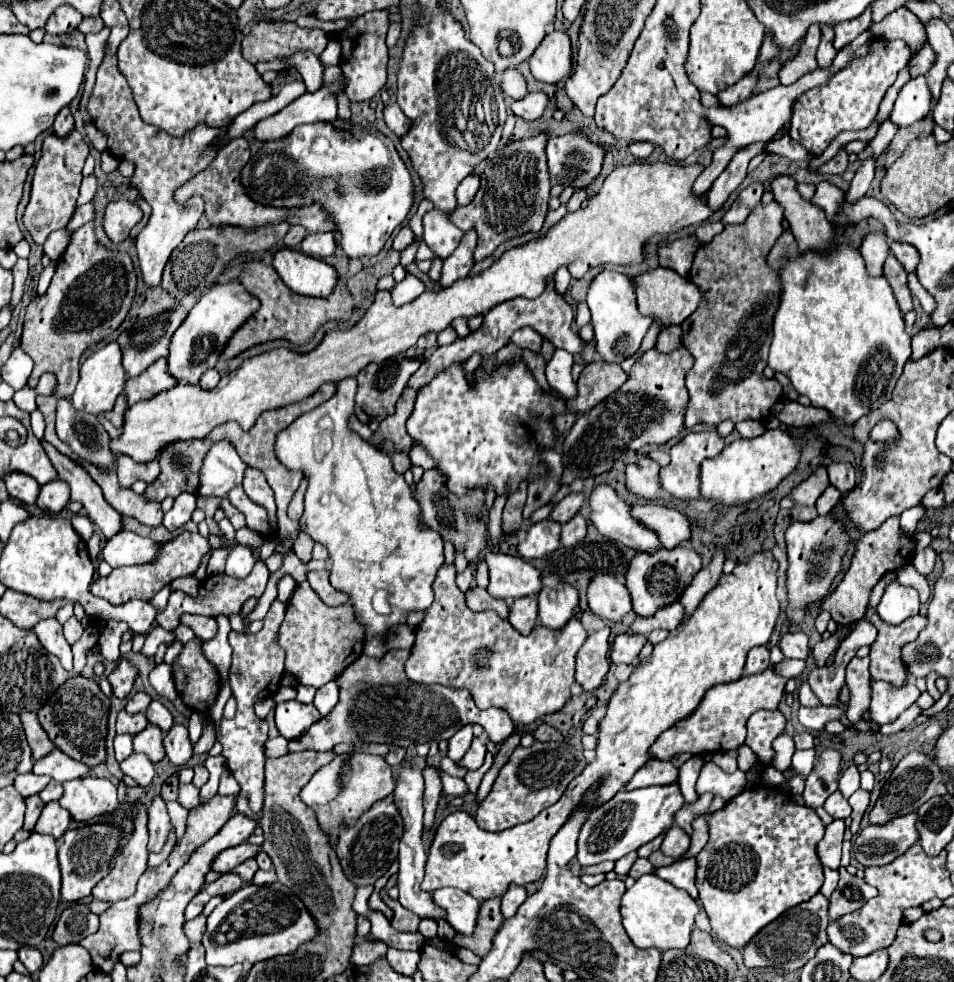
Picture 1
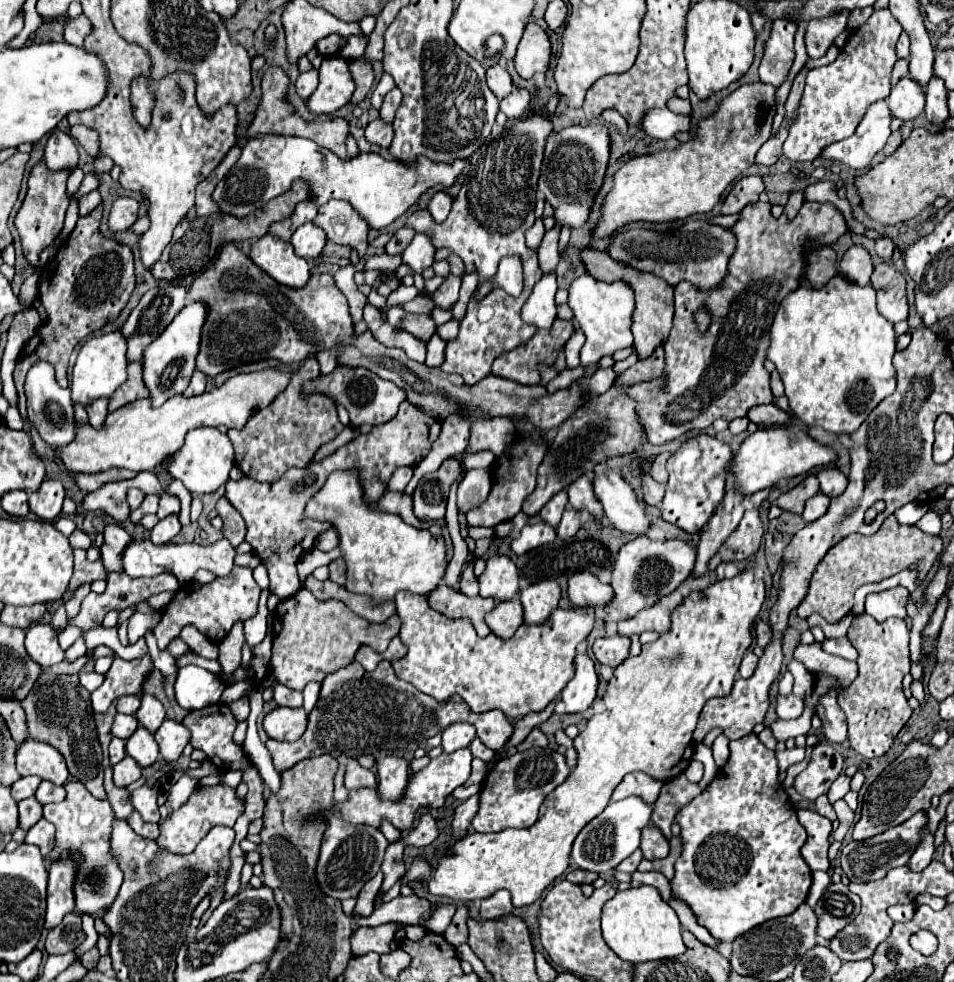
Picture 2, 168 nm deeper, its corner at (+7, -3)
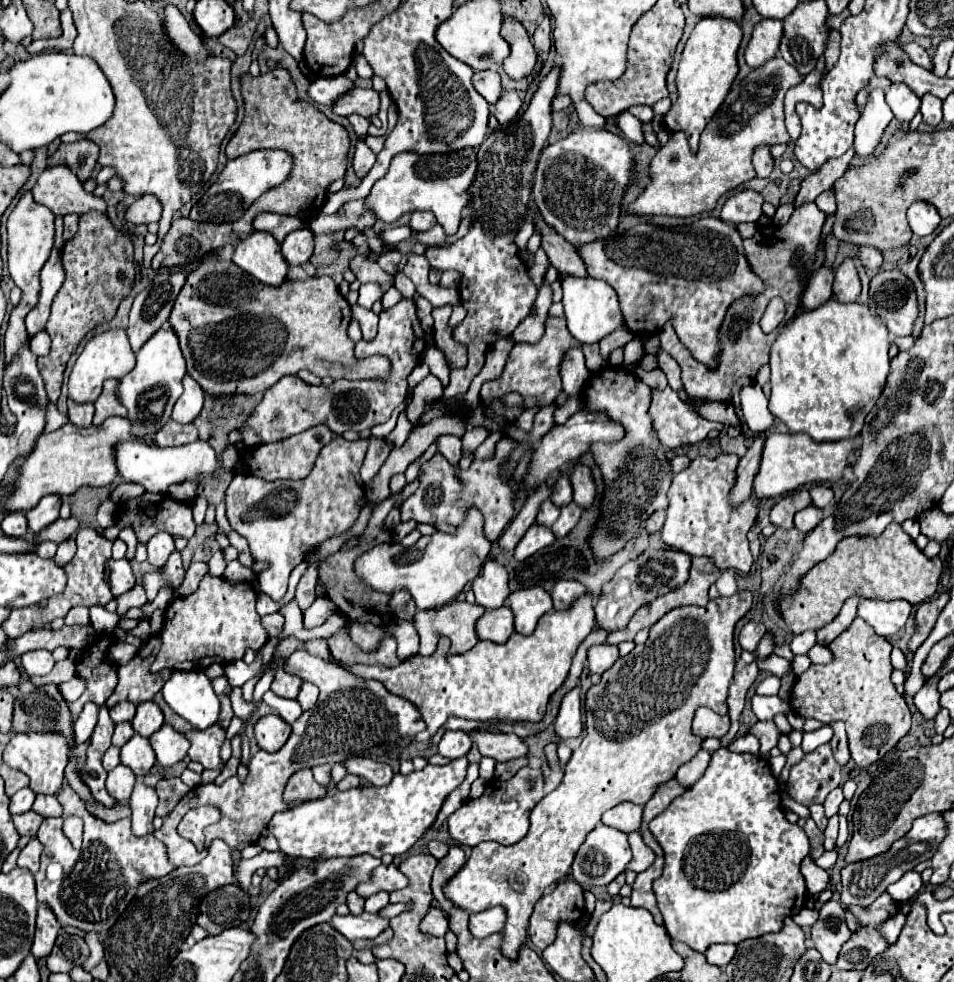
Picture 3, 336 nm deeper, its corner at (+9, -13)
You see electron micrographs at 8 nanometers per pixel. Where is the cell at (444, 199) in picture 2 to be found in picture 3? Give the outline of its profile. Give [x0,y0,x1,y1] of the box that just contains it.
[411,211,437,231]

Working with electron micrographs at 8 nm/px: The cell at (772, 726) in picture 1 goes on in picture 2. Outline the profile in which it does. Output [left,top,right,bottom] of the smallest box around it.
[671,733,811,941]

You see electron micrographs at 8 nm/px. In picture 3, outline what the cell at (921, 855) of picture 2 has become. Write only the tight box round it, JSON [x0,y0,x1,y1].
[887,871,923,901]

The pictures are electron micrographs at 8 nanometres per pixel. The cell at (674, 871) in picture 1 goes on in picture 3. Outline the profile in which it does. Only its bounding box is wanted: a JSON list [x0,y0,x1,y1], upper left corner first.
[705,945,735,965]

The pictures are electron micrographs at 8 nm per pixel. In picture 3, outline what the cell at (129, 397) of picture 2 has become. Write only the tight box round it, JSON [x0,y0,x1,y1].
[93,379,127,425]

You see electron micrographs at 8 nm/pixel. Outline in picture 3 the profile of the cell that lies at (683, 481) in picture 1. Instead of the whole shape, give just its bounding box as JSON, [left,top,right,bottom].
[661,455,757,573]

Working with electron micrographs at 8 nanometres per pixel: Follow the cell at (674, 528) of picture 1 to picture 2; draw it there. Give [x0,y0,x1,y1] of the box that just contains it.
[593,463,649,535]

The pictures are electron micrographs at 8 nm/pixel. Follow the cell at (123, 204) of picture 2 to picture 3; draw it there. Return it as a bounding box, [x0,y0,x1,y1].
[125,195,161,225]

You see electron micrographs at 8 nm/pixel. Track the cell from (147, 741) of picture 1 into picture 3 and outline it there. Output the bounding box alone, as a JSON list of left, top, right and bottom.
[121,733,155,777]

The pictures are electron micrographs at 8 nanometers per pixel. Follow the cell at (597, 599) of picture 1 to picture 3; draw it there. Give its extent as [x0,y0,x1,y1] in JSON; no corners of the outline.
[553,581,591,609]

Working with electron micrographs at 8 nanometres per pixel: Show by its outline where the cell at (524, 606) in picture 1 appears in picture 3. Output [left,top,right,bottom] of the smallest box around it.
[477,607,515,643]

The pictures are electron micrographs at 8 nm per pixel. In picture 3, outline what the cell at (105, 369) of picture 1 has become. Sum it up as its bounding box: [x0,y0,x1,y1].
[69,329,135,403]

